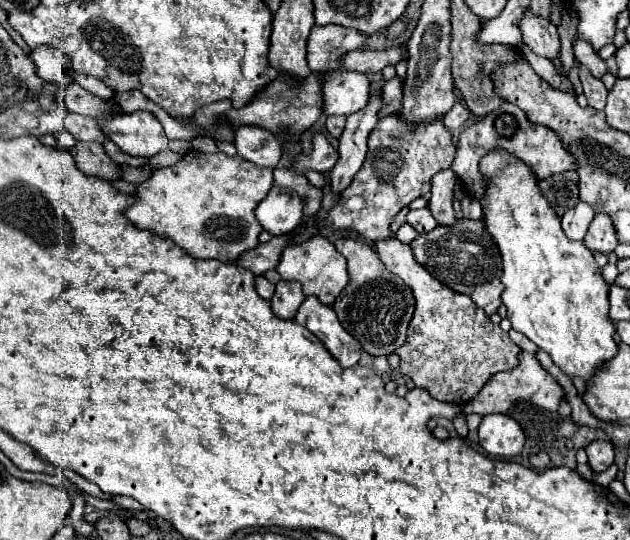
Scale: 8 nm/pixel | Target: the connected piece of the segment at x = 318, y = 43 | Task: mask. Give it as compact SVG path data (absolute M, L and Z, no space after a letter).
M338 24L314 26L308 38L308 66L314 72L324 72L336 68L338 60L350 52L360 50L368 40L366 34L354 32L352 28L342 28Z

